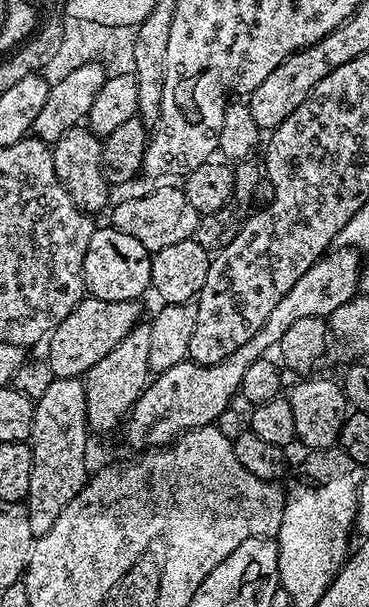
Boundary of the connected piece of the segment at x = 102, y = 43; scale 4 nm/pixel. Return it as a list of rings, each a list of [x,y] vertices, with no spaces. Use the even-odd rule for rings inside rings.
[[[67,16],[64,19],[64,29],[61,47],[58,48],[49,64],[38,72],[49,86],[57,84],[75,69],[90,62],[103,61],[105,76],[133,75],[137,69],[135,60],[135,40],[137,26],[103,25],[98,21],[83,20]]]

